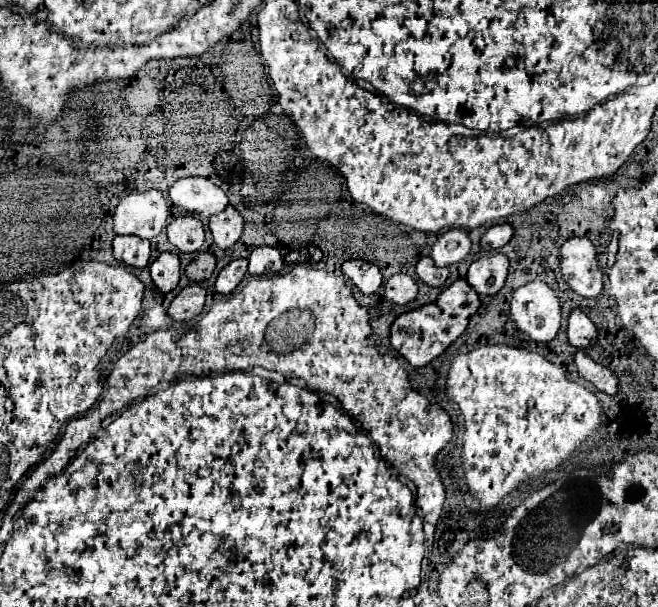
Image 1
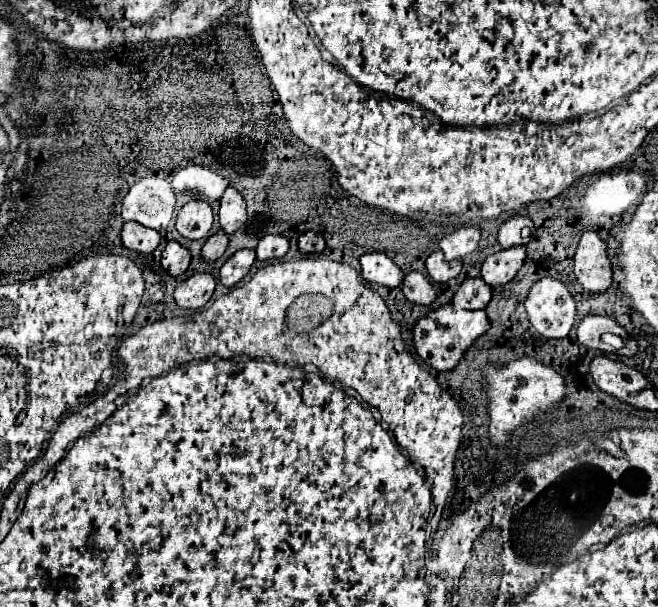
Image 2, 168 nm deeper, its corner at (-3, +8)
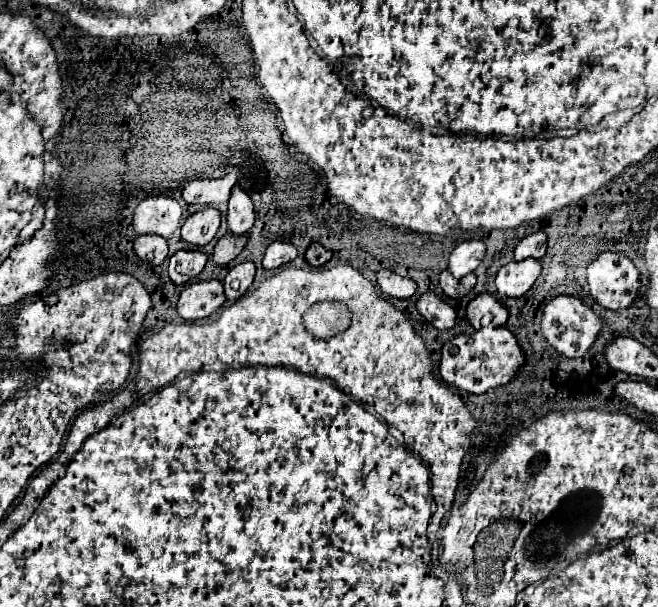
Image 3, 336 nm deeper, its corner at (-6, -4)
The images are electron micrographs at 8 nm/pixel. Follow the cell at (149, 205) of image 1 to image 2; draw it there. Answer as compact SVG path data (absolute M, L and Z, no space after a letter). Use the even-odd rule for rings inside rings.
M149 176L131 186L123 200L123 220L139 222L153 230L165 230L173 218L175 192L167 180Z

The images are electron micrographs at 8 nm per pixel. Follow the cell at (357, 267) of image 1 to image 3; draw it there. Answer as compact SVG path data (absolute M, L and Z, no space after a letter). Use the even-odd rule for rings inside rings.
M380 270L376 278L380 290L392 298L410 298L416 294L416 282L412 282L410 278L402 278L390 270Z

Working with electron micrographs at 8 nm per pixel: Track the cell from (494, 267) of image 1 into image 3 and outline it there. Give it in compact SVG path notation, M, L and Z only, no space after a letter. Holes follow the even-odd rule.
M524 260L524 262L510 262L500 268L496 276L496 288L502 296L520 298L524 296L540 276L540 262L538 260Z

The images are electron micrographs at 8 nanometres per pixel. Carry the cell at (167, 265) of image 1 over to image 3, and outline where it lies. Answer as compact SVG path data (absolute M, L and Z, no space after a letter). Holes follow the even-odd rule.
M180 250L176 252L172 258L170 258L170 268L168 268L168 274L170 274L170 280L178 286L190 282L192 278L196 278L204 264L206 264L206 254L202 252L192 252L192 250Z

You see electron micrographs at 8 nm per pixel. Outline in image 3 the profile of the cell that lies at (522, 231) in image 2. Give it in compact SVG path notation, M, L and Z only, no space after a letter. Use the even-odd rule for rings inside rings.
M542 230L526 236L514 250L516 260L526 260L526 258L540 260L544 254L546 254L546 234Z

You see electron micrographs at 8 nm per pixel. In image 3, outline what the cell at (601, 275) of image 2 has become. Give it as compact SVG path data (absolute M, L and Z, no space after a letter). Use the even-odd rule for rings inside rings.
M604 252L588 266L592 298L610 310L632 306L640 290L640 270L618 252Z

